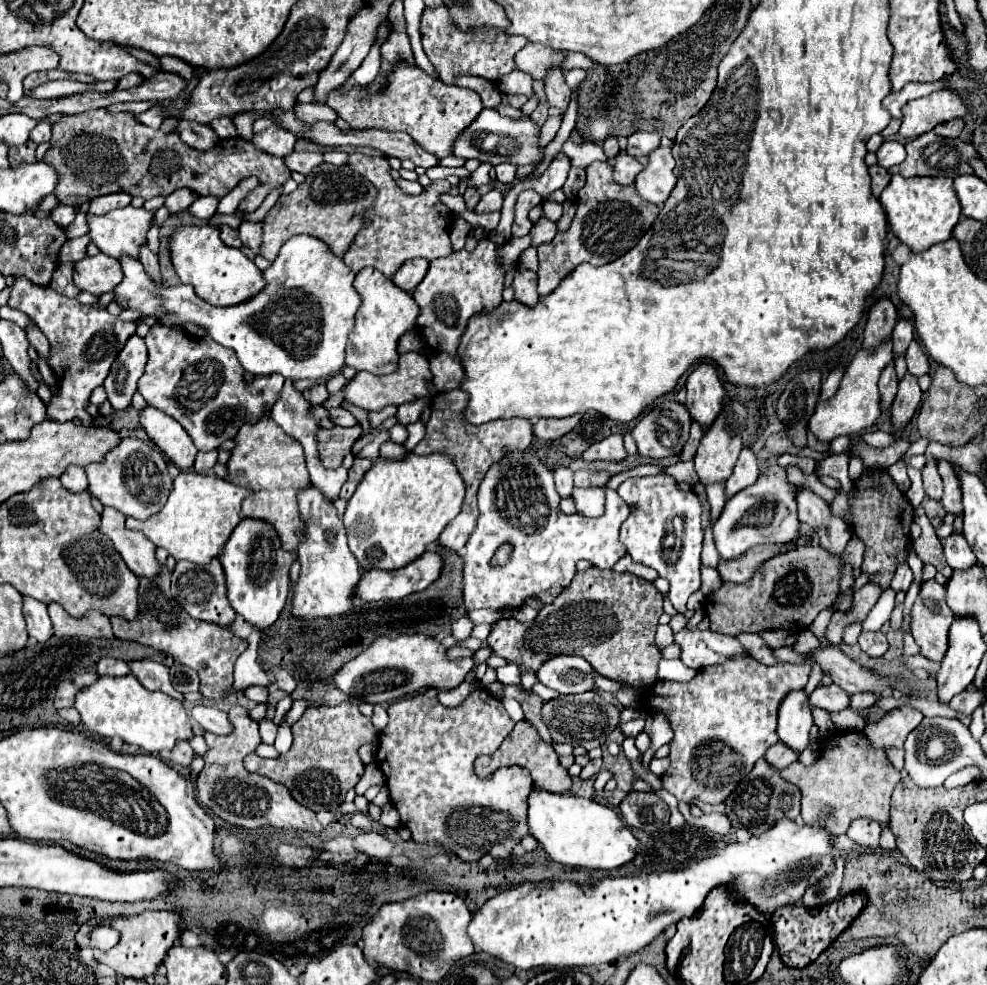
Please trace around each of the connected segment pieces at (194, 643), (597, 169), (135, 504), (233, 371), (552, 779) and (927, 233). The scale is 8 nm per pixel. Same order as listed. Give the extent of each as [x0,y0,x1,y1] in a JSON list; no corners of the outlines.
[[110,577,246,699],[538,161,660,295],[86,437,172,519],[138,325,284,451],[474,719,572,793],[880,175,960,253]]

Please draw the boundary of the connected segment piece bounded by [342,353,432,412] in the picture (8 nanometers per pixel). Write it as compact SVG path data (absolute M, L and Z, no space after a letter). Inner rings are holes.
M402 353L398 359L398 369L390 375L372 375L372 373L356 373L352 381L344 387L344 401L348 401L354 407L366 409L366 411L382 411L388 405L402 405L420 397L428 395L426 379L430 379L432 373L428 369L428 359L420 353Z

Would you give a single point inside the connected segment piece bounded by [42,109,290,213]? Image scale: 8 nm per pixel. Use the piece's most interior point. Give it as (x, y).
(95, 153)

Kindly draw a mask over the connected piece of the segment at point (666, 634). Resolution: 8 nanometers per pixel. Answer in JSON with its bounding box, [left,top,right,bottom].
[656,625,674,649]

